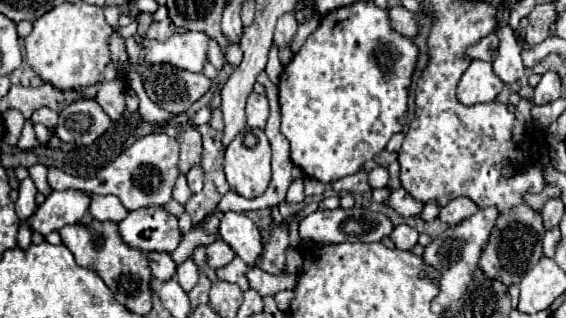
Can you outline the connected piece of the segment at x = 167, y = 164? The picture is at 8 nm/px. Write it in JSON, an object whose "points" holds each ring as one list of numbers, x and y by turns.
{"points":[[147,135,137,139,129,149,125,149,113,163,103,167,95,177,79,179,73,175,67,175,59,169,49,169,49,185,55,191,63,189,83,189,95,195,115,195,121,199,121,203,133,211,149,205,165,205,171,199,171,189,173,183,179,175,177,169,179,161,179,143,177,139,171,139,167,135]]}

